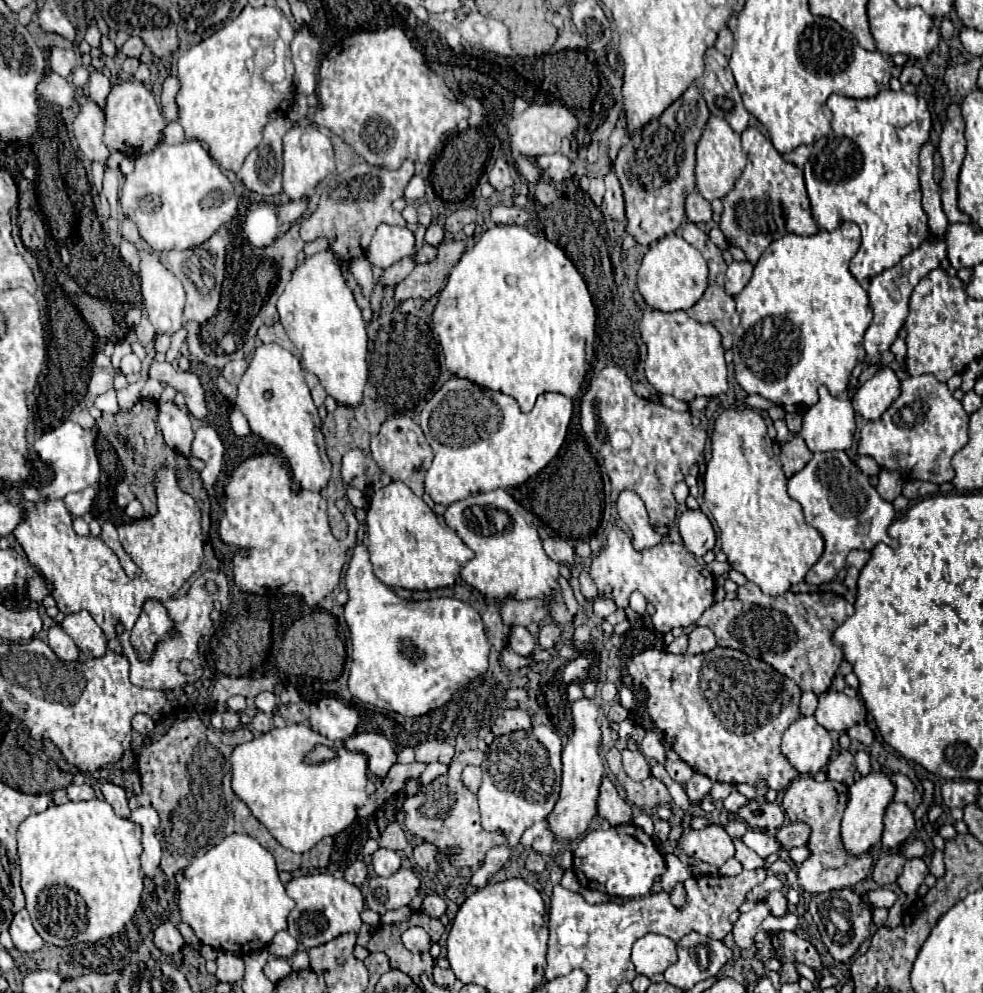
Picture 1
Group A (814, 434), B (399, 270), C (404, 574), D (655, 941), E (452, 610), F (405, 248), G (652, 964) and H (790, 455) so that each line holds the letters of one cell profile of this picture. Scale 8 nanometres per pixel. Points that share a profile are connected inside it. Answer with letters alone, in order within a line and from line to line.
A
B
C
D G
E
F
H

